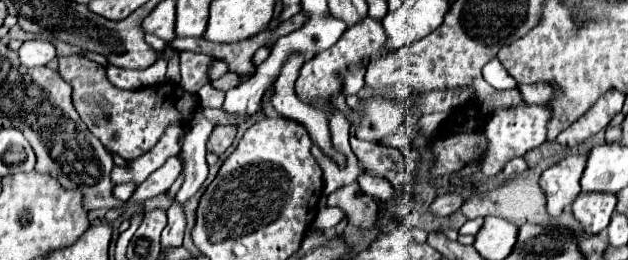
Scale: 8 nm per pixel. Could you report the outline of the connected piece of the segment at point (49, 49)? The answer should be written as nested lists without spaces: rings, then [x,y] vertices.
[[[43,39],[25,41],[19,49],[19,57],[25,67],[47,65],[55,57],[55,45],[49,41],[43,41]]]

